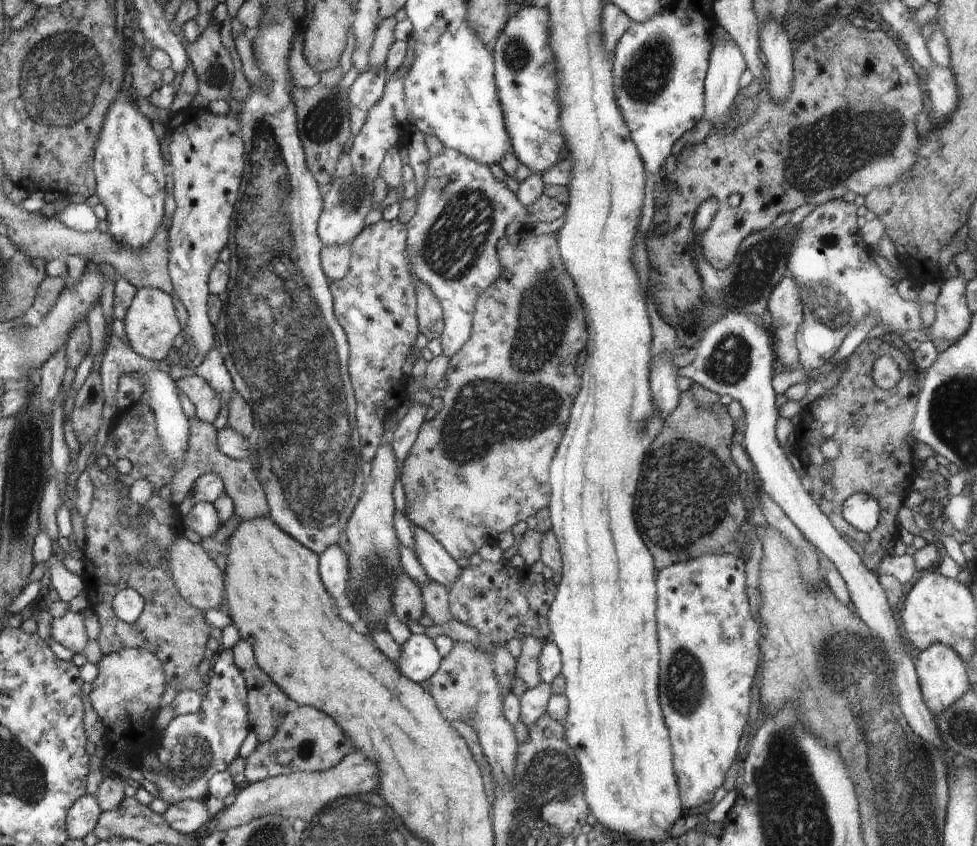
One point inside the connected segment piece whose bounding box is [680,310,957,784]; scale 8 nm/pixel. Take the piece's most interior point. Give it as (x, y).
(734, 357)

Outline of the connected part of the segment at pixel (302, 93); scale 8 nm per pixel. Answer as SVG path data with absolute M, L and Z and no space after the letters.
M320 83L313 88L294 88L292 101L297 111L298 138L302 142L306 165L318 184L328 184L336 174L344 146L350 140L350 88L322 86Z

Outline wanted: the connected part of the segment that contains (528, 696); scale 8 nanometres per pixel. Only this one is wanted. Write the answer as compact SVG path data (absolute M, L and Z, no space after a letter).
M541 683L535 688L527 689L520 700L520 721L527 726L537 723L547 714L547 706L550 703L554 690L550 685Z

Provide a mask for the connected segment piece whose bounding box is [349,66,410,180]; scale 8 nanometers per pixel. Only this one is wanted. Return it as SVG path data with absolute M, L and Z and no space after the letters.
M410 66L406 70L398 69L387 80L382 98L368 110L364 126L360 128L360 131L352 140L349 156L352 160L353 172L360 174L360 176L366 176L374 180L379 174L380 164L386 156L386 152L392 150L392 148L397 148L399 144L399 126L401 121L408 116L404 106L404 80L408 76L408 70L410 70Z

